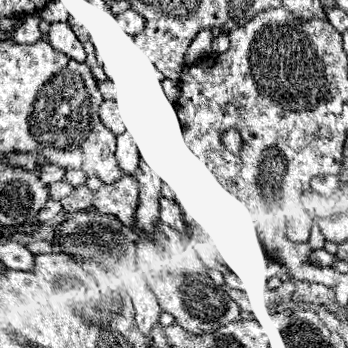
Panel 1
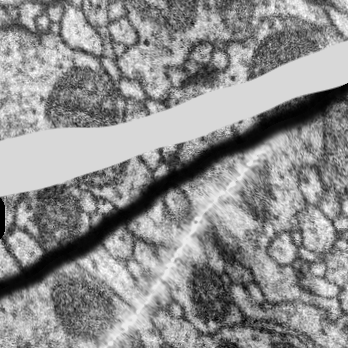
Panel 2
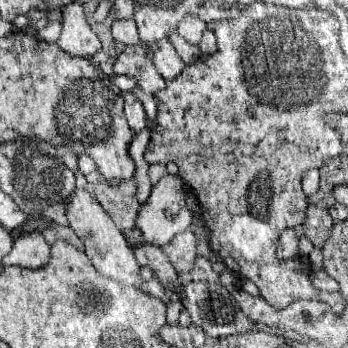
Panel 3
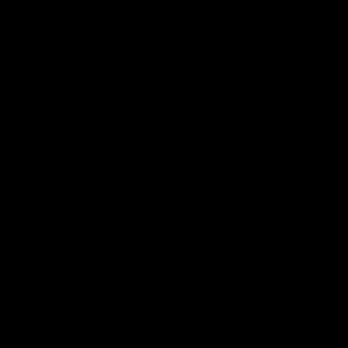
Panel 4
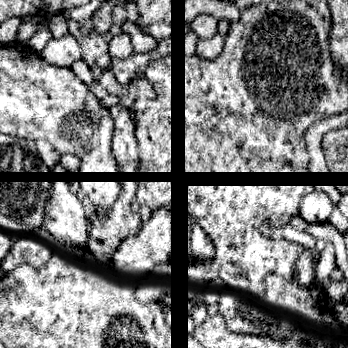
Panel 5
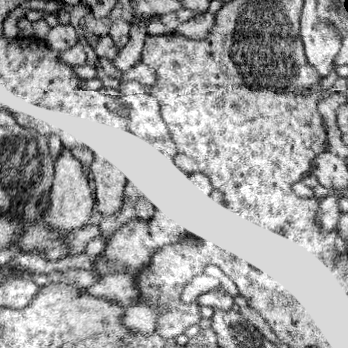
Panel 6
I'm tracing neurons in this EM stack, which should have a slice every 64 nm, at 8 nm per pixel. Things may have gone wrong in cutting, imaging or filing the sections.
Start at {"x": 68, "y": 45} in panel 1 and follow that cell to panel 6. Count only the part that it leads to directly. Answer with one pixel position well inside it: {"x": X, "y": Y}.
{"x": 61, "y": 39}

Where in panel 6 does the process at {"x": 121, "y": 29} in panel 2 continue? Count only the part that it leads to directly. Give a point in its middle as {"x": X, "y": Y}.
{"x": 120, "y": 31}

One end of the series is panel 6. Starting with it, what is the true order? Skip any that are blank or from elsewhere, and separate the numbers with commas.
6, 5, 3, 2, 1

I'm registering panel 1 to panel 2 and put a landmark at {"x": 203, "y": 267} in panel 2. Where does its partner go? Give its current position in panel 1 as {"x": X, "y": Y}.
{"x": 203, "y": 281}

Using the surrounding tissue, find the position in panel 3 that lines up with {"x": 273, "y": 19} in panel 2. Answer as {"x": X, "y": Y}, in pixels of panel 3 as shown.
{"x": 267, "y": 7}

